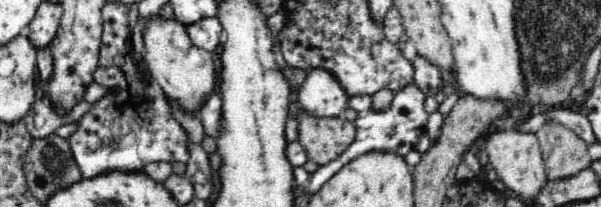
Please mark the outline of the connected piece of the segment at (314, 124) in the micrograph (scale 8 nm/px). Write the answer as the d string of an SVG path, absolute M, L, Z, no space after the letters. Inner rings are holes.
M298 107L297 140L317 164L334 159L354 139L354 122L339 116L314 116Z

